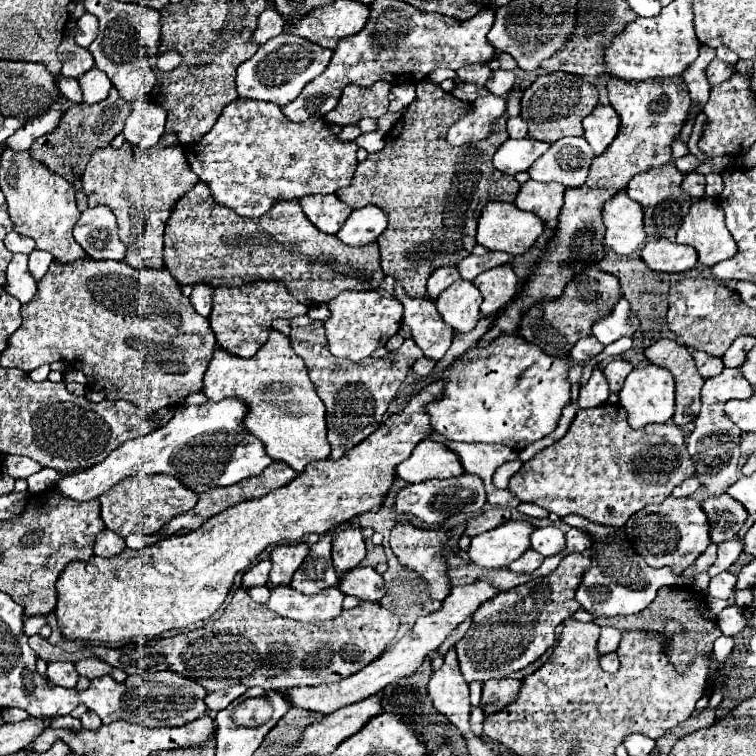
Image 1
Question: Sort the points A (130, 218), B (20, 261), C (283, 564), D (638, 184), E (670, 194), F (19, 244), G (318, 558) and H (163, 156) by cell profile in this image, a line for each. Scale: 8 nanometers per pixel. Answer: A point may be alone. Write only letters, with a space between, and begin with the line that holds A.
A H
B
C
D E
F
G

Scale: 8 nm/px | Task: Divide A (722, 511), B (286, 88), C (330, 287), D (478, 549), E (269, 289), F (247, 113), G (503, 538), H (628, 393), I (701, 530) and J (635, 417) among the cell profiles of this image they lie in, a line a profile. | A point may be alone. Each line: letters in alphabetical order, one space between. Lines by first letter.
A
B
C
D G
E
F
H J
I

